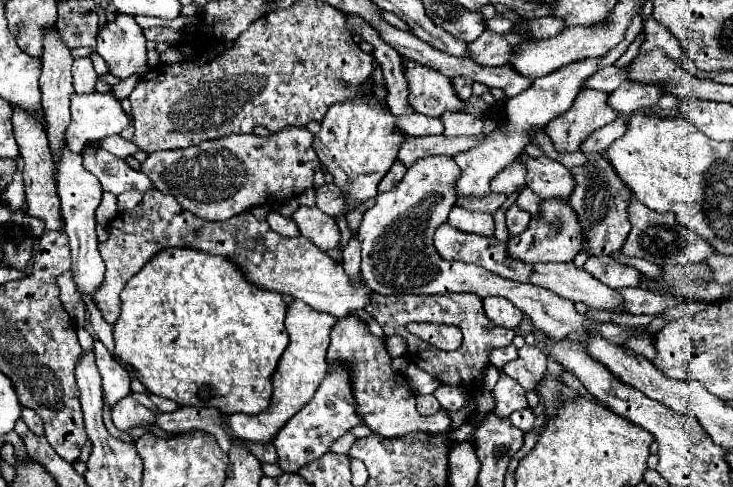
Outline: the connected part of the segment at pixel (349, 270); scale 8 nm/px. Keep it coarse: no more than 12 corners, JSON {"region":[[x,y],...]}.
{"region":[[353,237],[343,251],[343,269],[353,279],[359,275],[359,241]]}

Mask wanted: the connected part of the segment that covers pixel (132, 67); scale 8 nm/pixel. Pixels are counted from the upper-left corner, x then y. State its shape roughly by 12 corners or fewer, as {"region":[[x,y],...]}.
{"region":[[117,15],[97,53],[117,79],[147,73],[143,29]]}

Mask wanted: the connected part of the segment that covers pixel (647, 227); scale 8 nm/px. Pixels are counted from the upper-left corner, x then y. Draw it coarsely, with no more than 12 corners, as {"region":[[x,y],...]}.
{"region":[[637,199],[621,253],[655,265],[705,261],[713,253],[669,213]]}

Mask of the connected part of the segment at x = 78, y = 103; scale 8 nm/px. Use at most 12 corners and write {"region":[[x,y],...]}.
{"region":[[111,93],[71,95],[67,147],[121,133],[131,119]]}

